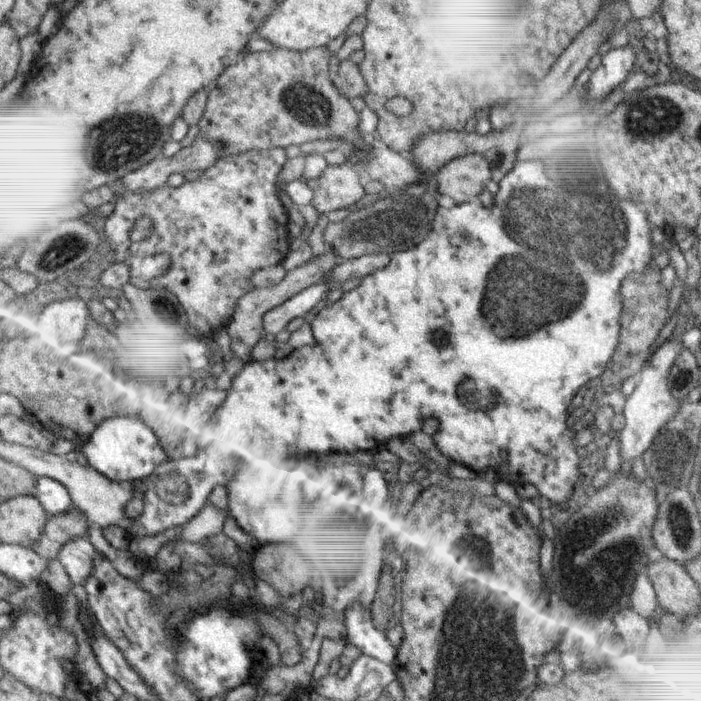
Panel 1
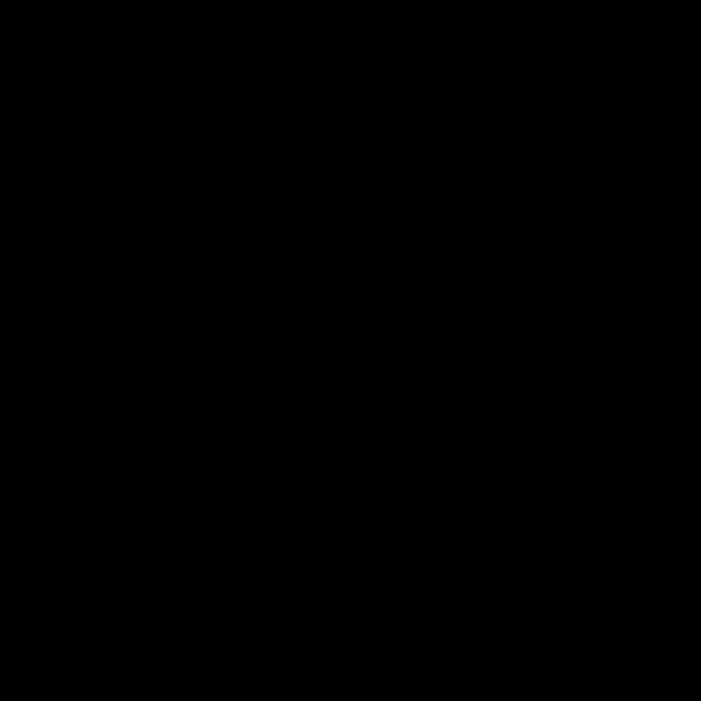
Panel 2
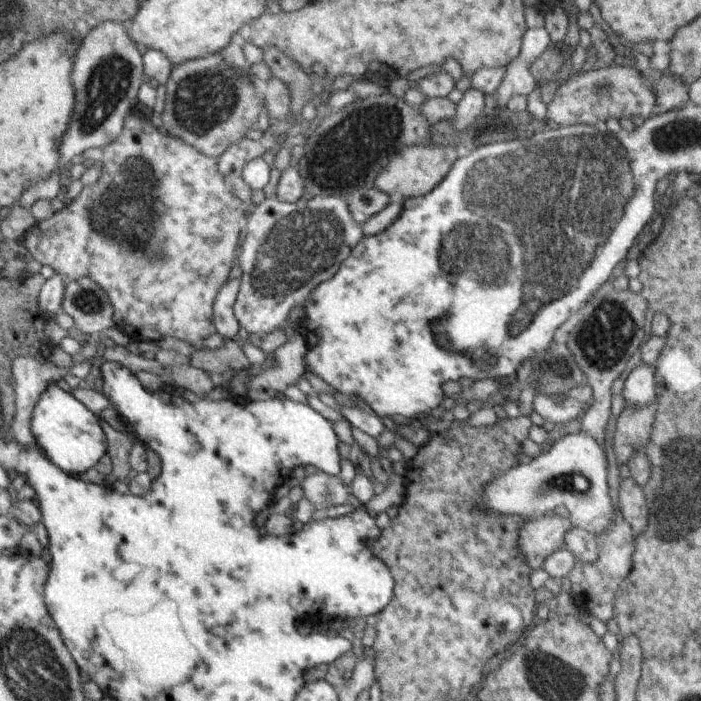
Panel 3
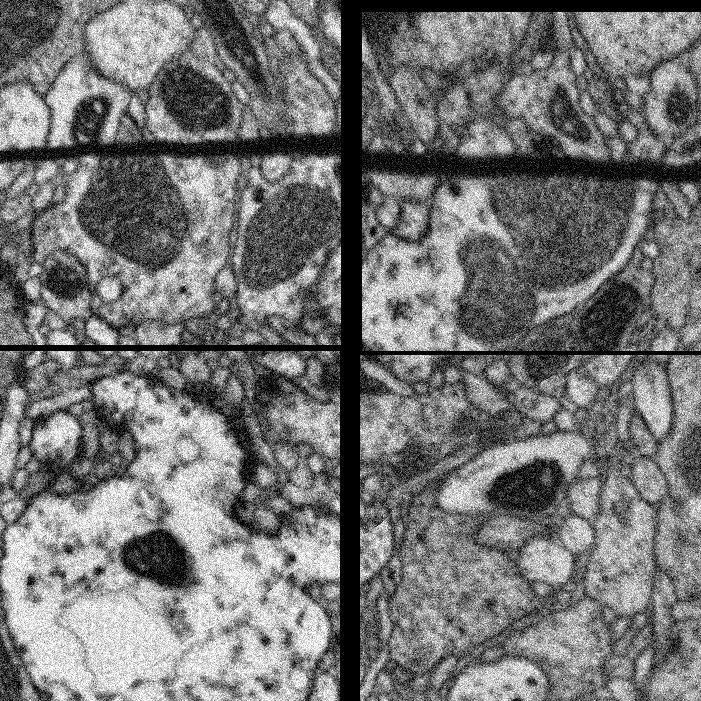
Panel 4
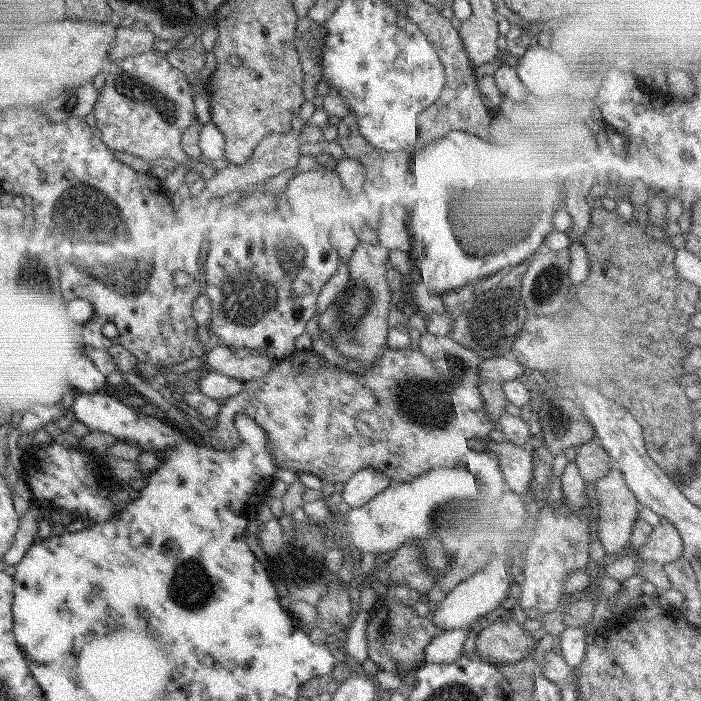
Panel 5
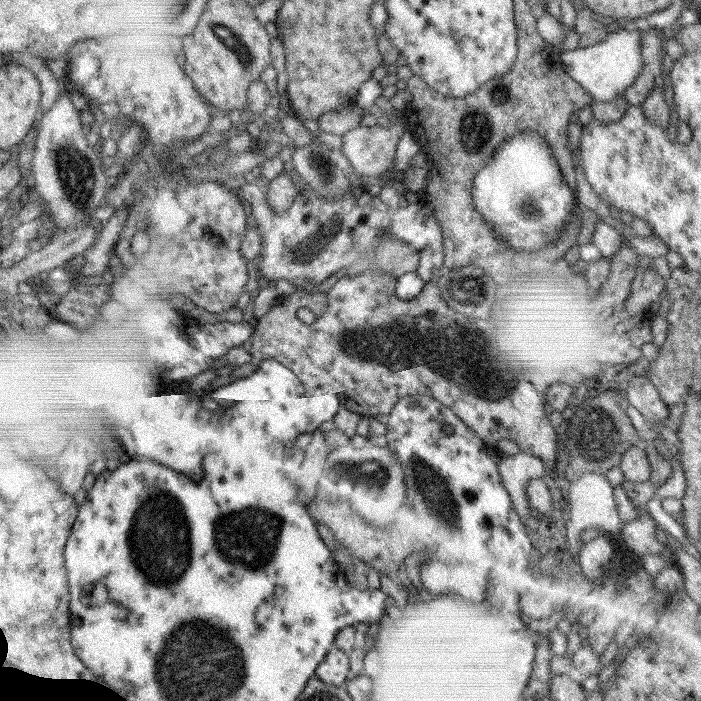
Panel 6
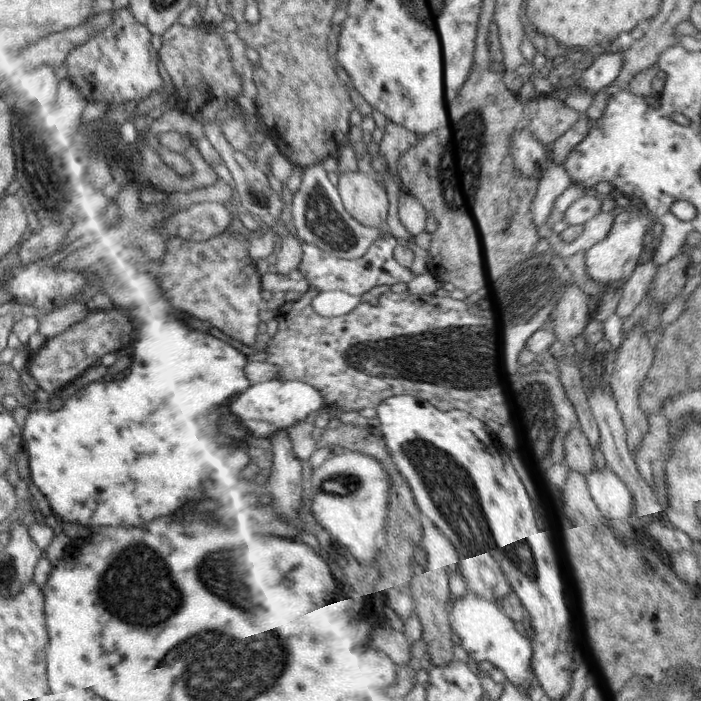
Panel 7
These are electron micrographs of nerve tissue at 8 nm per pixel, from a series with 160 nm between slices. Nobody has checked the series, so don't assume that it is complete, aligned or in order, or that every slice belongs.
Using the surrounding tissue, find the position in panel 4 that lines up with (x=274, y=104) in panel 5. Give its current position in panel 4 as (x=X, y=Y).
(x=327, y=114)

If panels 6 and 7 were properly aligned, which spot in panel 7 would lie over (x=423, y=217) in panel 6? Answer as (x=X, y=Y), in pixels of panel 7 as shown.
(x=430, y=270)

